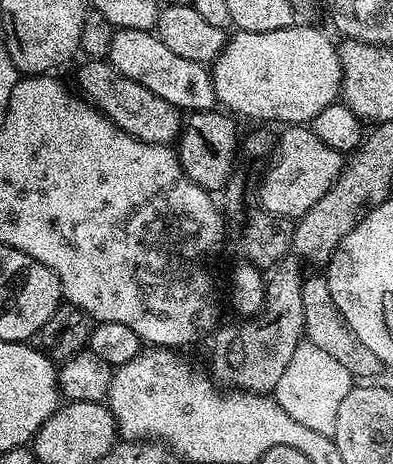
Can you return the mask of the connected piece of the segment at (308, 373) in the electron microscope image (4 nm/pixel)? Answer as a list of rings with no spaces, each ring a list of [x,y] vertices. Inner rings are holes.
[[[300,343],[297,351],[293,351],[293,359],[289,359],[289,367],[285,367],[285,375],[281,375],[281,383],[277,383],[273,396],[290,417],[297,419],[297,423],[309,427],[309,431],[321,431],[321,435],[330,437],[337,427],[341,403],[351,388],[353,378],[341,363],[321,351],[321,347]]]

